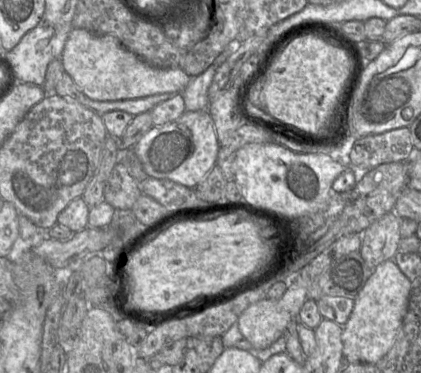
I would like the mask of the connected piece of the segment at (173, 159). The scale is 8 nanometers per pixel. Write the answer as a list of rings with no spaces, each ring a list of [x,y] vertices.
[[[207,110],[185,111],[173,122],[151,127],[132,149],[149,176],[194,189],[216,165],[219,142]]]

